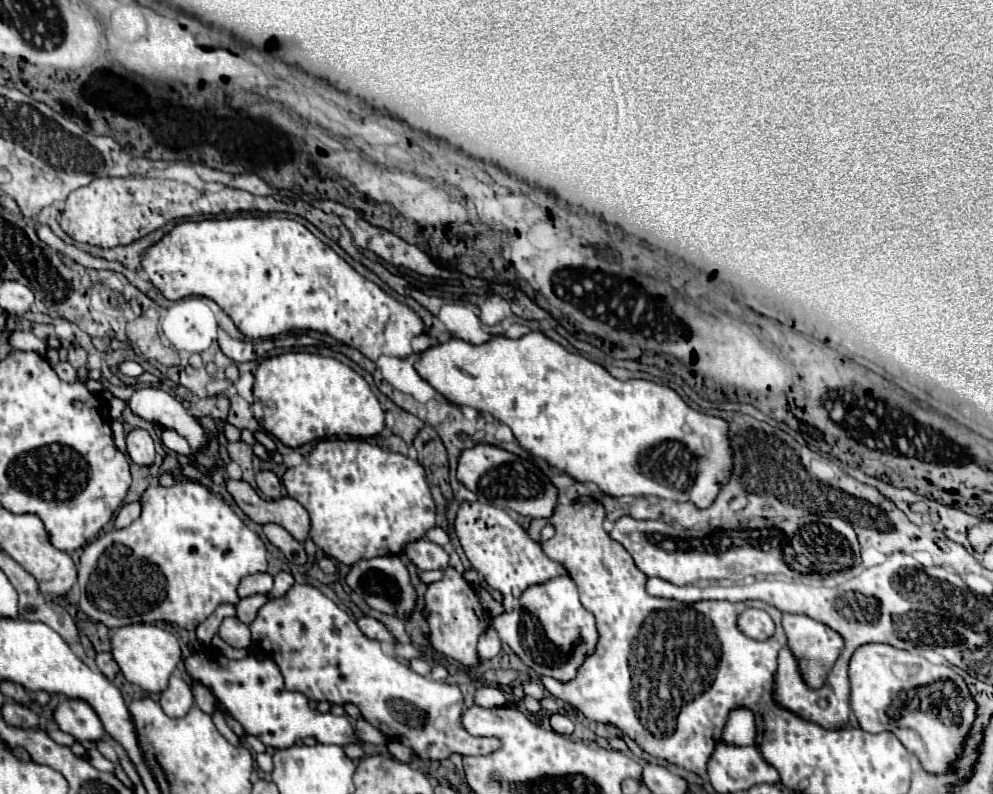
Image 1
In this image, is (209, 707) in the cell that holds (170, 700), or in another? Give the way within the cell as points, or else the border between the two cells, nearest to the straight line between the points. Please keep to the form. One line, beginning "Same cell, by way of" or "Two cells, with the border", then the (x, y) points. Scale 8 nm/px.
Two cells, with the border (190, 681), (196, 704)

